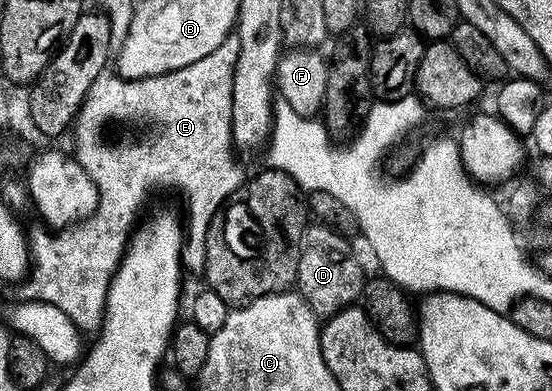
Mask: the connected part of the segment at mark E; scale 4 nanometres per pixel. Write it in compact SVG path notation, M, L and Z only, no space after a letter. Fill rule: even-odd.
M234 30L230 33L223 43L219 44L215 48L214 52L211 52L208 56L203 56L200 60L195 60L192 64L187 64L184 68L179 68L172 70L169 73L161 73L159 76L145 77L138 79L126 79L122 78L119 74L111 70L104 70L93 80L86 98L79 110L79 113L73 123L73 140L75 142L75 150L73 150L74 160L80 164L81 168L85 170L87 176L91 178L93 184L95 184L98 190L98 206L92 215L83 221L80 221L70 227L53 231L49 229L44 223L36 222L31 228L28 227L27 237L28 237L28 247L31 253L31 265L30 270L21 285L16 287L17 294L16 297L20 301L27 300L39 300L45 303L53 304L57 308L61 309L76 327L83 332L87 330L93 330L92 332L98 331L101 326L101 322L105 315L105 302L106 294L109 291L110 281L113 279L113 274L117 270L118 264L121 262L121 258L125 253L125 248L128 245L128 241L132 235L135 228L136 222L138 221L137 214L144 204L149 191L155 190L157 188L175 188L181 190L183 194L183 200L185 202L185 208L187 210L187 222L185 221L185 237L181 247L181 263L182 267L186 271L193 271L200 273L205 266L206 262L206 236L209 231L210 224L216 219L216 214L219 206L233 193L238 191L245 180L245 175L235 158L237 156L236 149L233 145L233 121L232 117L232 101L234 100L234 72L235 64L238 63L240 51L240 41L237 32ZM111 122L139 122L141 124L149 124L151 126L156 126L149 134L145 135L140 142L131 142L129 144L121 144L115 146L109 144L105 140L103 134L107 125Z

